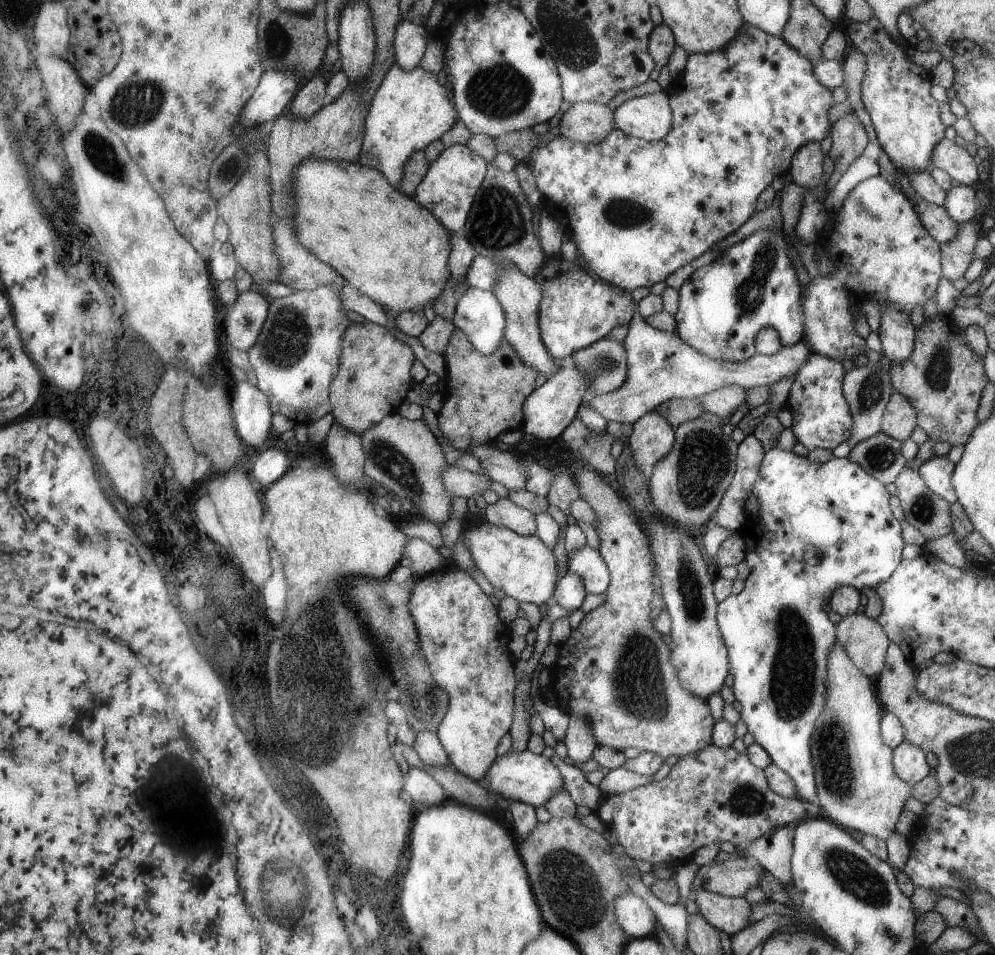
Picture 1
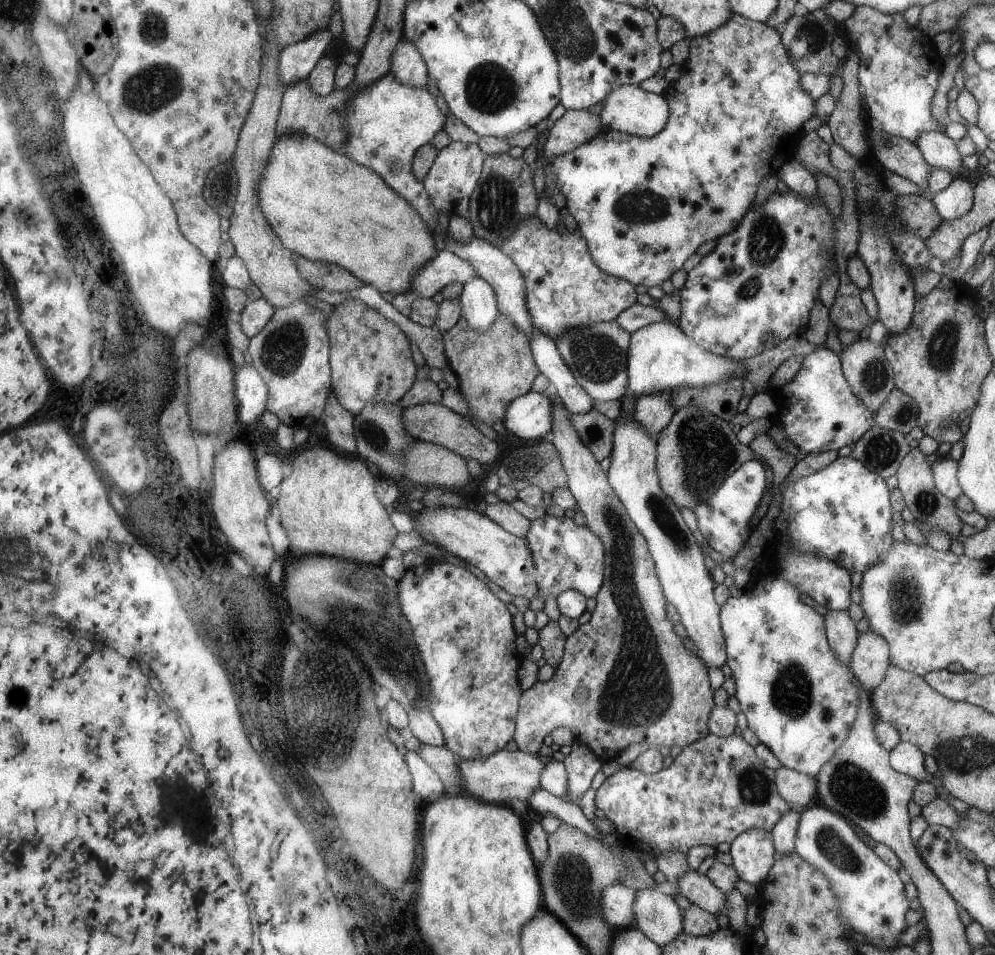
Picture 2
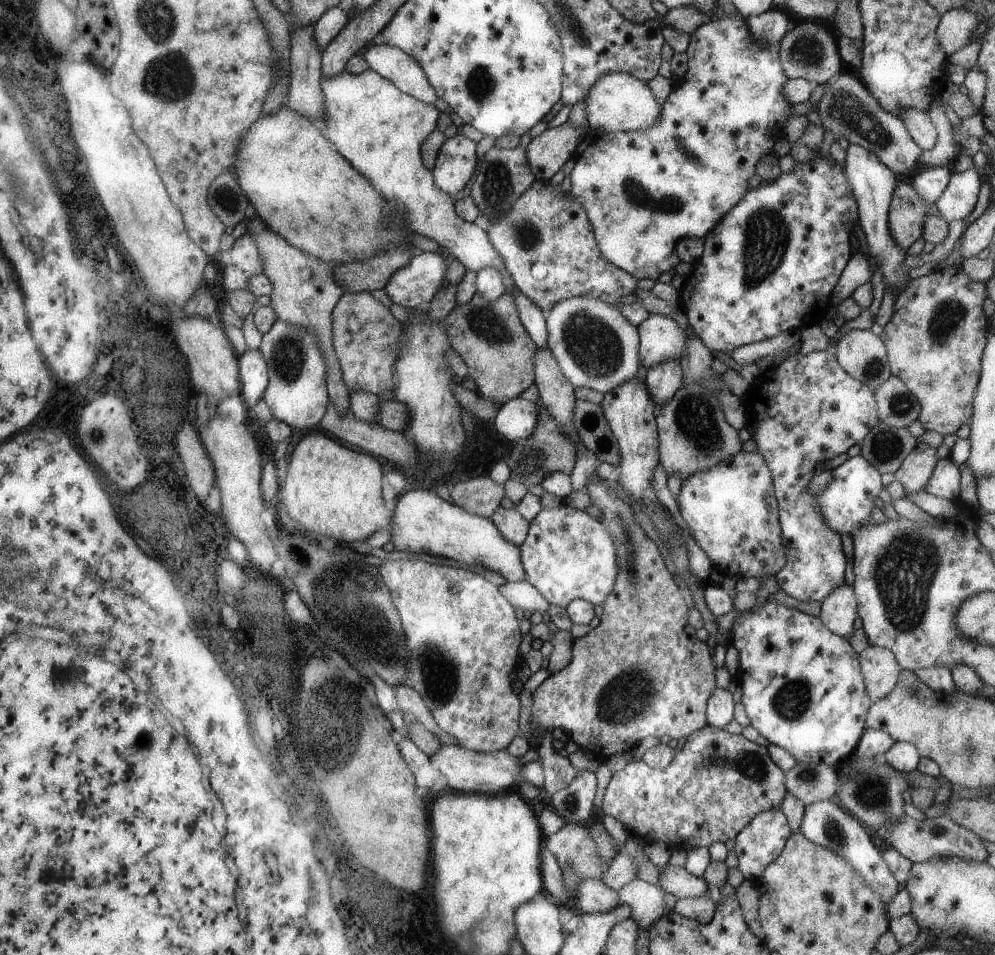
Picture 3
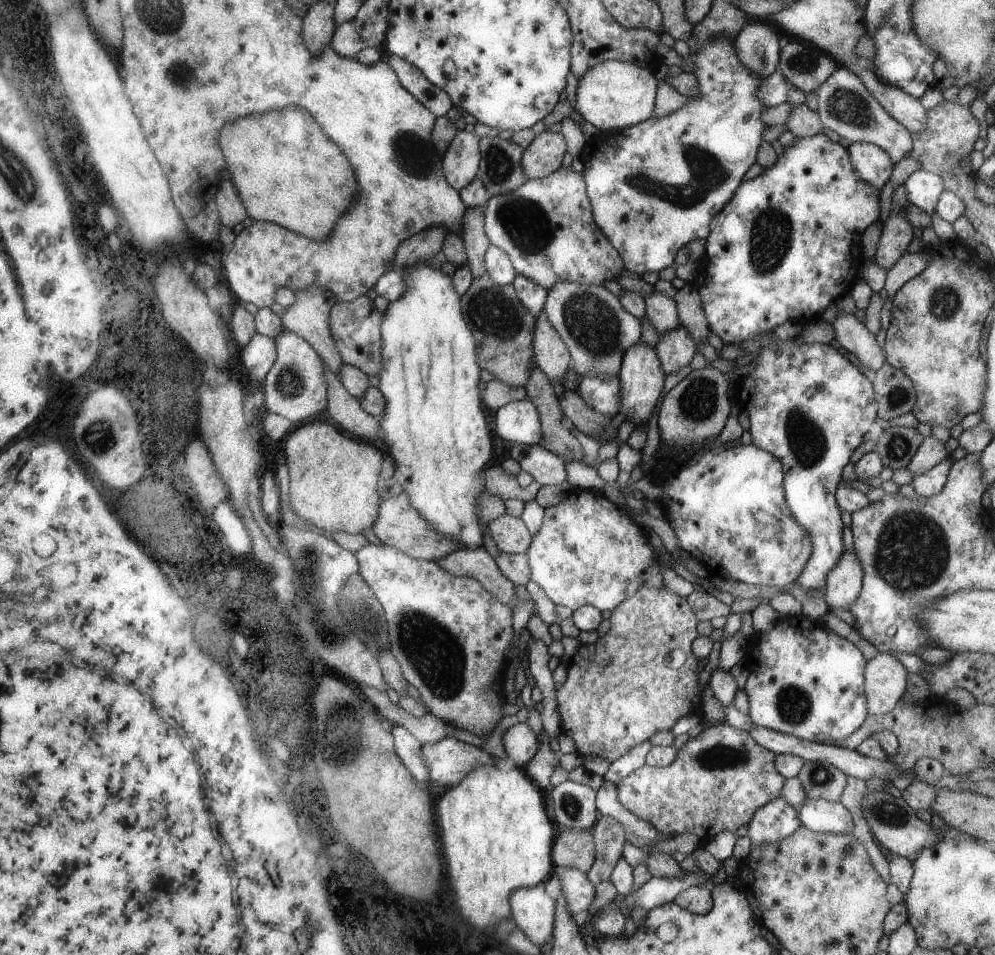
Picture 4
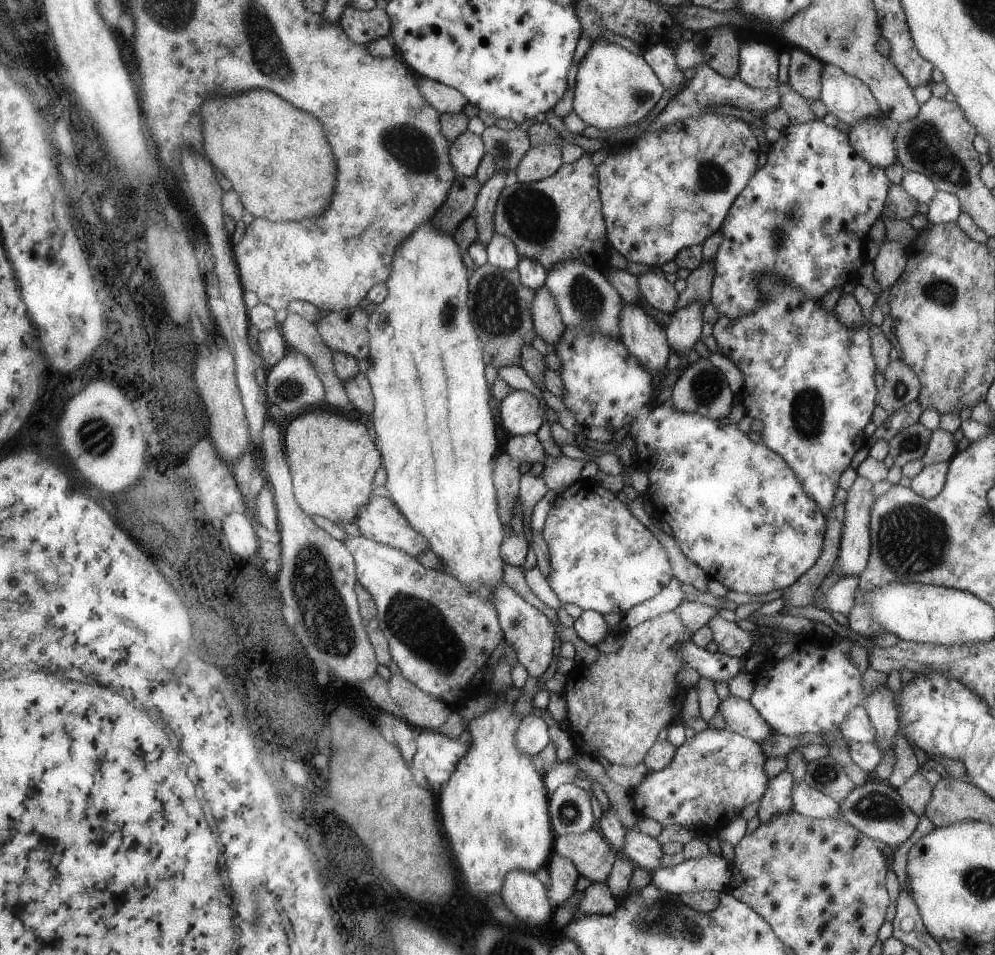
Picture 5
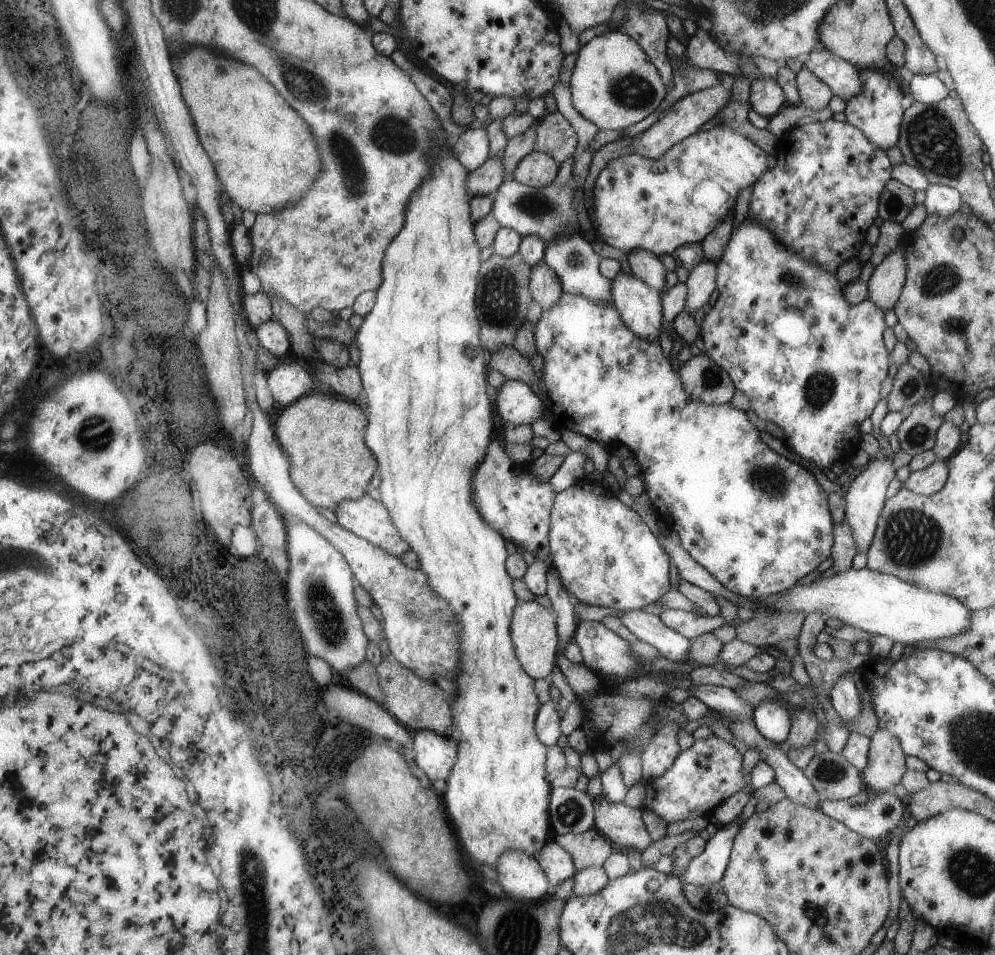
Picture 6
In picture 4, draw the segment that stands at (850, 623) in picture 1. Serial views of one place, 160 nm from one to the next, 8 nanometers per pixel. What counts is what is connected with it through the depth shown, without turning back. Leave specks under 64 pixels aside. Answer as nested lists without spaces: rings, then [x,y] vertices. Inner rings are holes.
[[[878,653],[865,666],[867,713],[881,719],[903,698],[909,672],[890,653]]]

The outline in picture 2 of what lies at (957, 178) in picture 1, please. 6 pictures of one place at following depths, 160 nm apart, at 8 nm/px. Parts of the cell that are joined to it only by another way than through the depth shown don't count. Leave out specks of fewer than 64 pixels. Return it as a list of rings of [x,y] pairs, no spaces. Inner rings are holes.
[[[924,131],[915,140],[924,160],[933,169],[944,169],[956,174],[964,167],[962,158],[956,147],[955,140],[940,131]]]

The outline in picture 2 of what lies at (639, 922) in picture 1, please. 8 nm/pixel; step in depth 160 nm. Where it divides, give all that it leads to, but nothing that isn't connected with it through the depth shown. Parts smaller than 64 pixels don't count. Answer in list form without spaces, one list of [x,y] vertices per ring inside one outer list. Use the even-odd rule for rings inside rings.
[[[622,883],[611,884],[601,900],[602,916],[614,930],[632,927],[636,923],[636,891]]]

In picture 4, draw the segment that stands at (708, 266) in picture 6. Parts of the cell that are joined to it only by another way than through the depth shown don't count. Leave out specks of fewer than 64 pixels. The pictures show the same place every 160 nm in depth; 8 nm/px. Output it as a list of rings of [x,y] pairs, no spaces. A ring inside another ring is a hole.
[[[682,324],[660,335],[655,348],[667,375],[689,365],[694,354],[699,352],[697,342]]]

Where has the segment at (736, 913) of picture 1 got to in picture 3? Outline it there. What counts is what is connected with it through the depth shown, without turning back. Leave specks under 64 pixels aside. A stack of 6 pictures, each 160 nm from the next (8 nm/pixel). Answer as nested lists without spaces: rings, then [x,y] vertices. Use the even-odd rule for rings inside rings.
[[[668,864],[660,870],[658,886],[679,899],[706,895],[707,885],[703,878],[690,874],[684,867]]]

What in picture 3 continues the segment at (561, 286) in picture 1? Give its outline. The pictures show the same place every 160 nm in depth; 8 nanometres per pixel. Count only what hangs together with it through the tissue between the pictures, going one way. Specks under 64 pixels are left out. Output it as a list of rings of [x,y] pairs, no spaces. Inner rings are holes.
[[[536,180],[518,197],[518,200],[515,200],[505,215],[493,221],[481,217],[480,223],[488,233],[494,248],[501,254],[512,284],[520,289],[521,293],[528,295],[529,299],[542,310],[564,299],[580,295],[599,298],[618,306],[622,296],[634,294],[637,290],[637,277],[633,277],[625,269],[612,264],[602,256],[596,233],[593,231],[593,223],[586,209],[575,201],[569,192],[564,192],[561,184],[552,186],[550,182]]]

